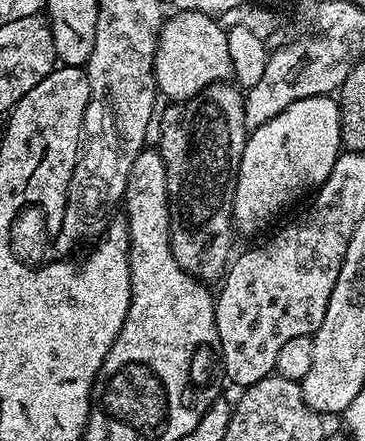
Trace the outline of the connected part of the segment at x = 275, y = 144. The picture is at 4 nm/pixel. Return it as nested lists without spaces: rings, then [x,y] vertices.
[[[332,95],[298,99],[298,103],[290,103],[290,107],[274,115],[274,119],[262,123],[262,127],[251,130],[244,142],[236,176],[236,190],[232,196],[232,219],[235,228],[244,233],[256,233],[259,229],[266,228],[279,215],[280,209],[294,204],[307,189],[315,190],[324,184],[341,152],[340,103]]]

